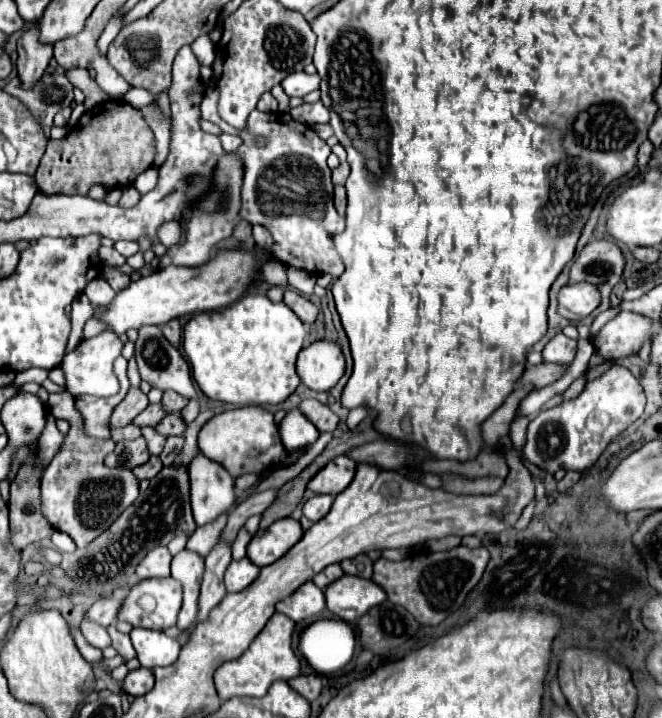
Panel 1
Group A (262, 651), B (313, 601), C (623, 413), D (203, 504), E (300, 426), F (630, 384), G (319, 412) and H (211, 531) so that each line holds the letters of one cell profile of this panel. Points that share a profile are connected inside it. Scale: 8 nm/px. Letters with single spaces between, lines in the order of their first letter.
A
B
C F
D
E
G
H

